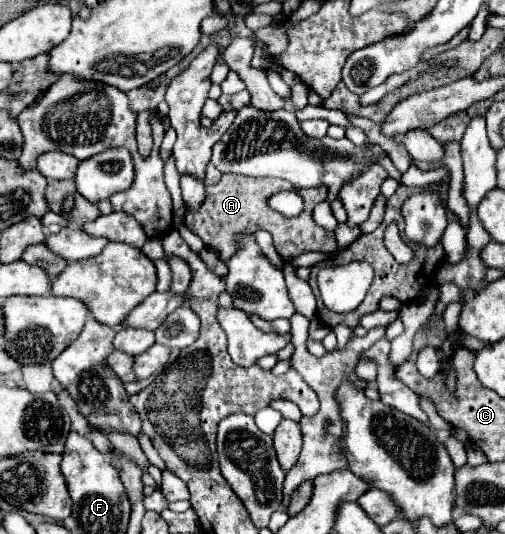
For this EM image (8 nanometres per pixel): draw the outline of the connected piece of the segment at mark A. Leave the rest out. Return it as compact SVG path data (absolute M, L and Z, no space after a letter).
M225 173L221 181L215 187L205 187L205 201L197 211L187 211L185 225L203 239L203 243L217 251L219 259L229 261L235 249L239 247L237 235L253 235L259 229L265 229L273 237L273 245L277 253L283 259L297 257L305 251L323 251L323 253L335 253L337 251L337 239L333 231L327 231L319 227L313 217L313 205L323 201L327 197L327 187L311 187L311 189L299 189L299 195L305 201L305 209L299 217L283 217L275 209L267 205L269 197L281 191L279 179L267 179L267 177L243 177L237 173Z

